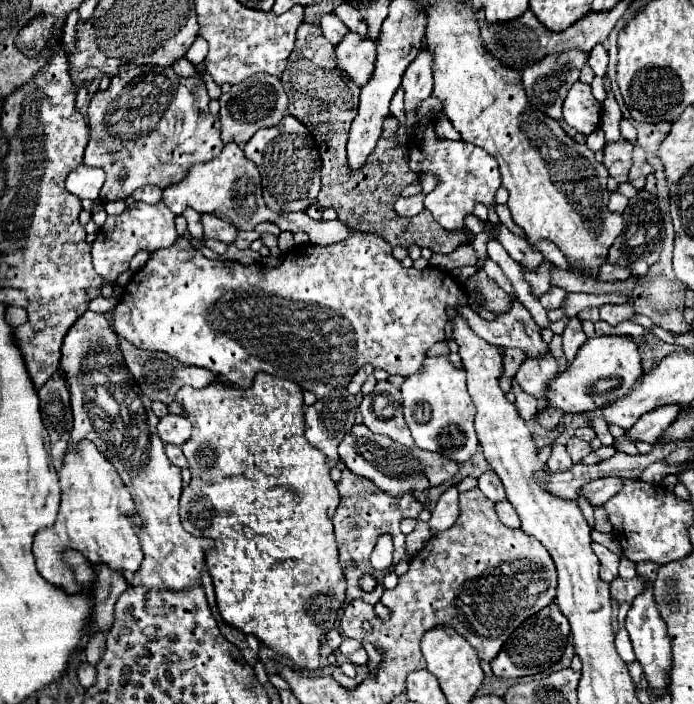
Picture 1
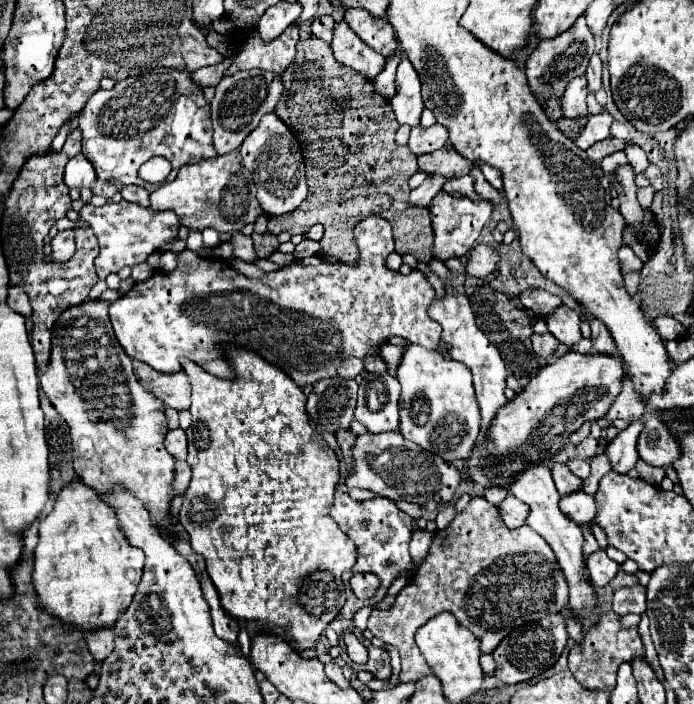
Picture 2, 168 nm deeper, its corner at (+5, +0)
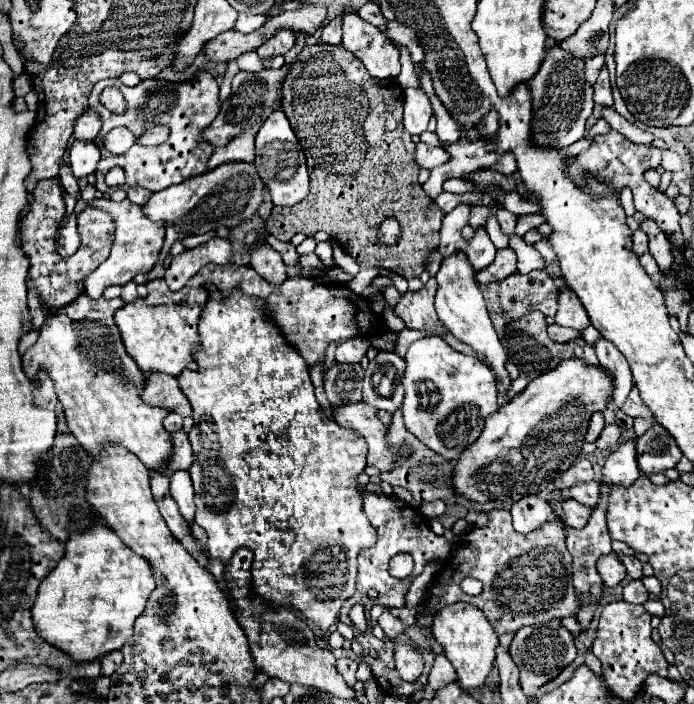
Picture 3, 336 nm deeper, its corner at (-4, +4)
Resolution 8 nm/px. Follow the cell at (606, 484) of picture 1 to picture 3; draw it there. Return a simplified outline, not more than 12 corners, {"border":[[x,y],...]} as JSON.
{"border":[[564,500],[562,522],[584,528],[590,508],[576,500]]}

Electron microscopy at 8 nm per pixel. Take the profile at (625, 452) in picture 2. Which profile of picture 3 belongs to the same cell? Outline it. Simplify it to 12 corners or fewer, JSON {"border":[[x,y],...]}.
{"border":[[624,442],[602,466],[610,486],[640,478],[634,442]]}

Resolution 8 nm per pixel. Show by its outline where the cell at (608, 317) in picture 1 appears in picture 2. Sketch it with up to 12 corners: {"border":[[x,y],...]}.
{"border":[[591,320],[593,352],[617,354],[603,322]]}

